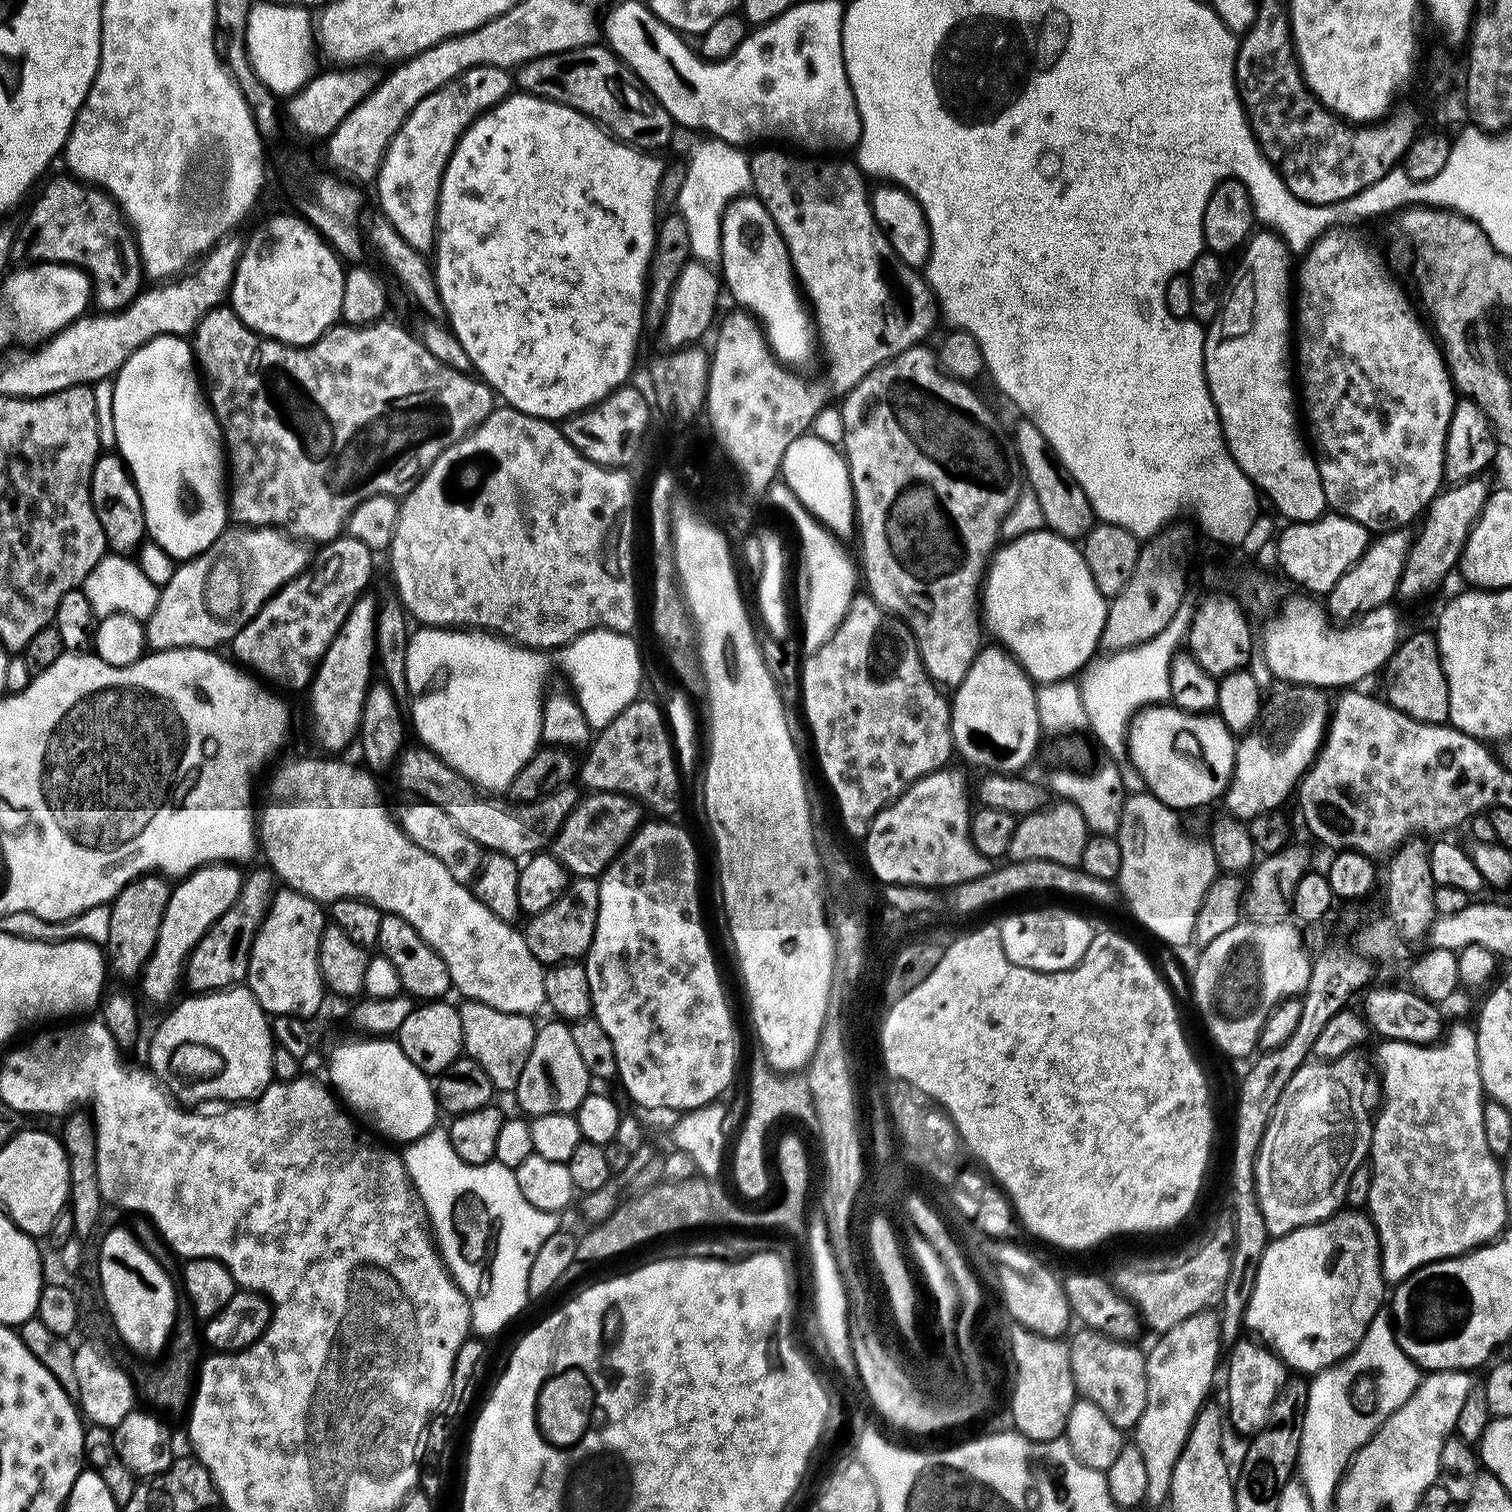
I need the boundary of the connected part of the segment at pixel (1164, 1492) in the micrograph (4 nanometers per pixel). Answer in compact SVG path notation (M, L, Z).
M1212 1310L1196 1313L1182 1320L1179 1325L1161 1333L1158 1340L1160 1341L1145 1355L1147 1362L1146 1408L1134 1429L1134 1435L1136 1435L1134 1443L1138 1445L1142 1458L1145 1459L1147 1476L1145 1503L1148 1506L1162 1505L1163 1507L1169 1499L1173 1468L1189 1436L1193 1422L1207 1403L1206 1398L1216 1374L1220 1344L1222 1345L1219 1315Z

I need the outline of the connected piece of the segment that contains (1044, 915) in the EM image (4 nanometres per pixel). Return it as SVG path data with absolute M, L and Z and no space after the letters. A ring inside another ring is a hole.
M1048 908L1045 912L1020 912L1017 916L1008 916L999 921L1002 950L1006 950L1006 958L1019 968L1035 972L1064 972L1073 968L1086 954L1090 942L1096 937L1097 929L1084 916L1076 912L1067 912L1064 908Z

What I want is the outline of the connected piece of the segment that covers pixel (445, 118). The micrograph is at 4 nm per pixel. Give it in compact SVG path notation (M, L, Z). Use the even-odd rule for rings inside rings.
M483 64L477 68L466 70L460 76L455 76L448 84L443 84L434 90L404 119L402 126L394 134L392 141L384 152L384 161L380 163L380 172L376 175L374 187L376 196L380 199L380 208L384 211L384 220L401 235L416 252L431 253L436 242L436 203L440 201L440 183L452 151L456 148L461 134L484 115L489 108L495 108L513 91L514 76L507 68Z

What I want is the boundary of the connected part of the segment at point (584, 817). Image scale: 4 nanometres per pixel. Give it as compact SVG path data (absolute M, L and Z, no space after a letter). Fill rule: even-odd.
M617 792L585 795L561 826L550 845L551 851L573 877L599 877L636 835L636 830L642 823L640 812L642 813L641 805L631 796L623 796Z

